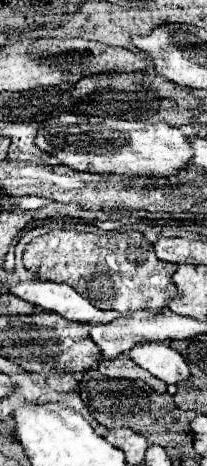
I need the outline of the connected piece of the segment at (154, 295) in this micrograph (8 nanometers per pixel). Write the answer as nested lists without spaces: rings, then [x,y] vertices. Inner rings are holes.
[[[49,230],[33,238],[23,252],[23,264],[39,278],[49,282],[71,284],[81,296],[91,300],[101,310],[117,310],[129,316],[139,308],[163,310],[165,302],[175,296],[171,280],[177,264],[161,262],[155,256],[151,242],[141,232],[75,232],[75,230]]]

